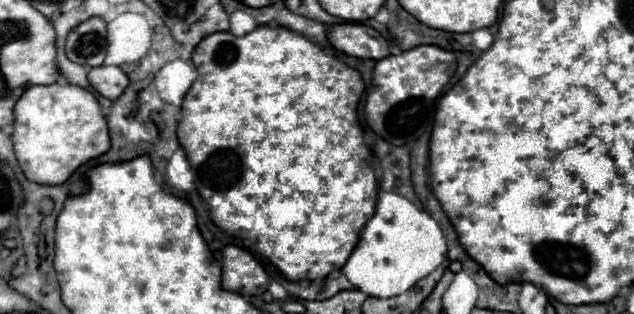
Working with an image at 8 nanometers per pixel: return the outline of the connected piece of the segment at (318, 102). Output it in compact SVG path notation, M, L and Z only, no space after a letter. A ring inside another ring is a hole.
M256 27L252 33L244 37L236 37L232 33L212 33L210 37L204 37L200 45L194 49L192 61L198 69L198 79L190 87L190 91L184 97L182 103L182 119L178 123L178 141L182 149L186 151L186 157L196 171L196 183L198 189L208 201L210 217L212 221L226 233L248 239L256 245L256 253L266 255L290 281L302 281L302 279L324 279L330 271L338 271L348 261L350 253L354 251L354 245L358 243L358 237L366 225L366 221L374 215L376 203L378 203L378 181L374 177L372 169L372 153L366 147L363 137L363 129L358 122L358 101L364 93L364 83L358 75L358 71L350 69L342 61L338 61L332 55L326 55L318 45L302 37L300 33L294 33L290 29L282 27Z

